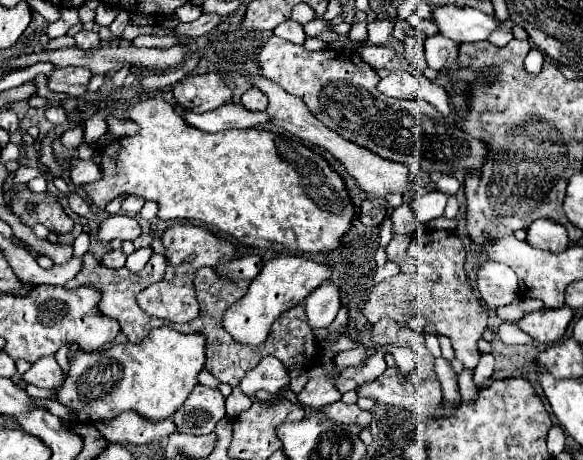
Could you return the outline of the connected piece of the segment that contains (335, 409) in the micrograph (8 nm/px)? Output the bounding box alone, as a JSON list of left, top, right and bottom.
[320,401,372,427]

